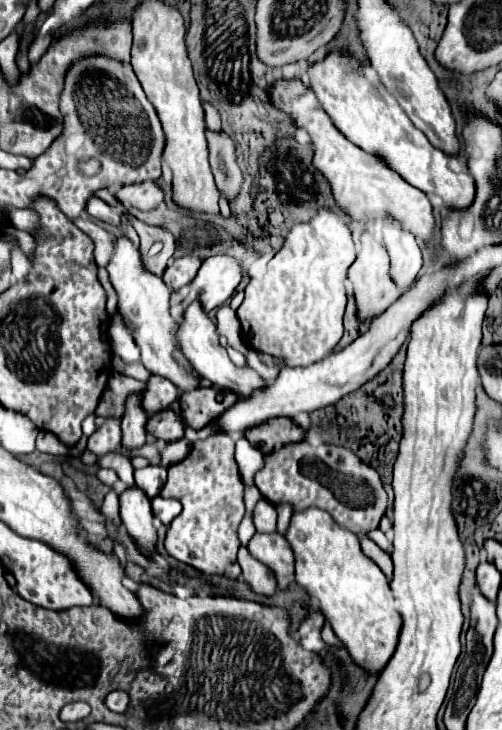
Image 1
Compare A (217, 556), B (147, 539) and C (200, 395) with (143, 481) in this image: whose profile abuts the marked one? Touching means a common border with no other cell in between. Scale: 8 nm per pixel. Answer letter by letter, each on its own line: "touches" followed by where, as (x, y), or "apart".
A: touches (165, 480)
B: touches (142, 490)
C: apart

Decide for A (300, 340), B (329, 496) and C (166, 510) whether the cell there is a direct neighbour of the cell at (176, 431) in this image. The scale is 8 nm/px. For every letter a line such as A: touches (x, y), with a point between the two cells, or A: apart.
A: apart
B: apart
C: apart

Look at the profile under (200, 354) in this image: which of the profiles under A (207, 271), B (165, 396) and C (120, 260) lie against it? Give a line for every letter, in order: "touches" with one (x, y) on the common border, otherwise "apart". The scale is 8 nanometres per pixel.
A: touches (200, 304)
B: apart
C: touches (174, 336)

